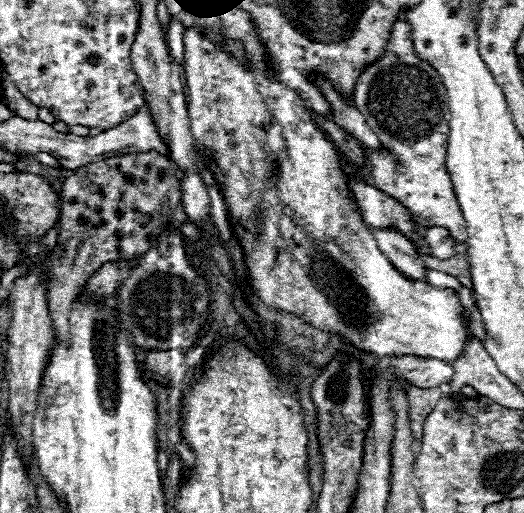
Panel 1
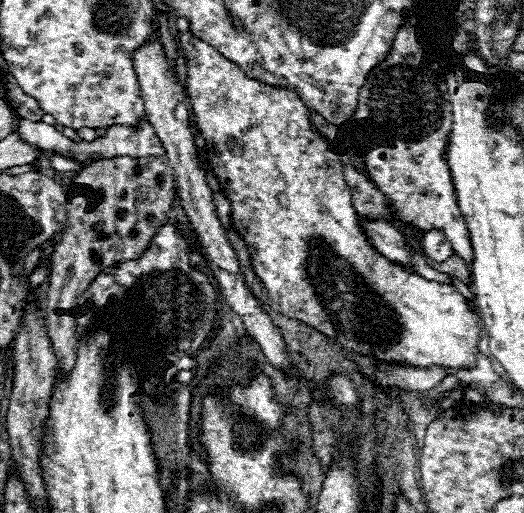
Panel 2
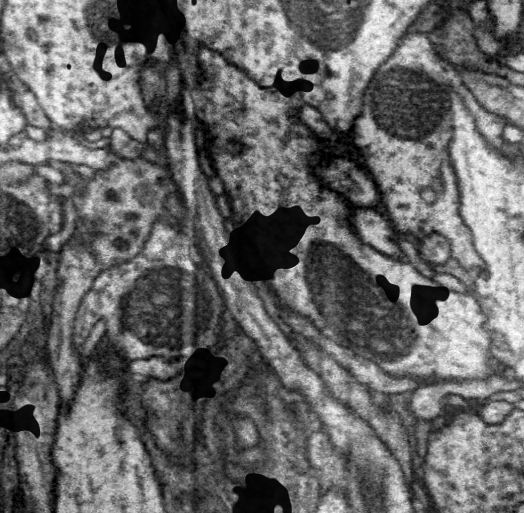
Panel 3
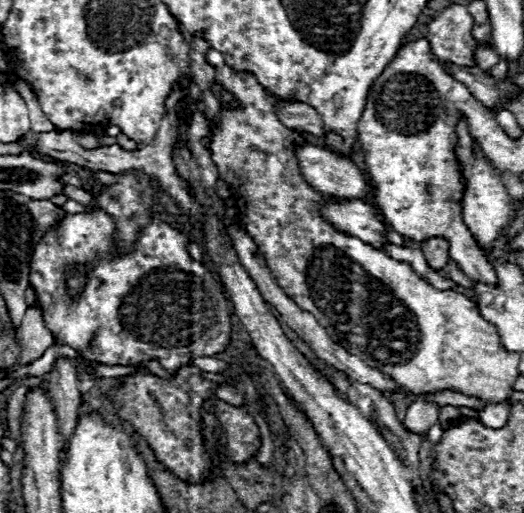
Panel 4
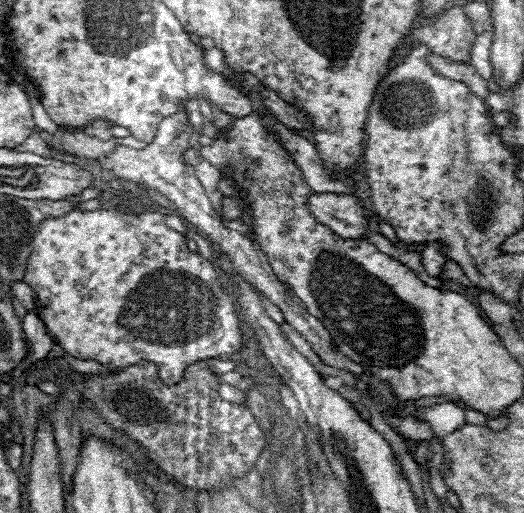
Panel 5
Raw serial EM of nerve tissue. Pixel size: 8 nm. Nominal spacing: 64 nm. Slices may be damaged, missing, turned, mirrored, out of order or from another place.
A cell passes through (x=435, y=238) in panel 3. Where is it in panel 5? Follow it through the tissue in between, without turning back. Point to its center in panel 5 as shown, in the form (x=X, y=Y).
(x=435, y=256)

